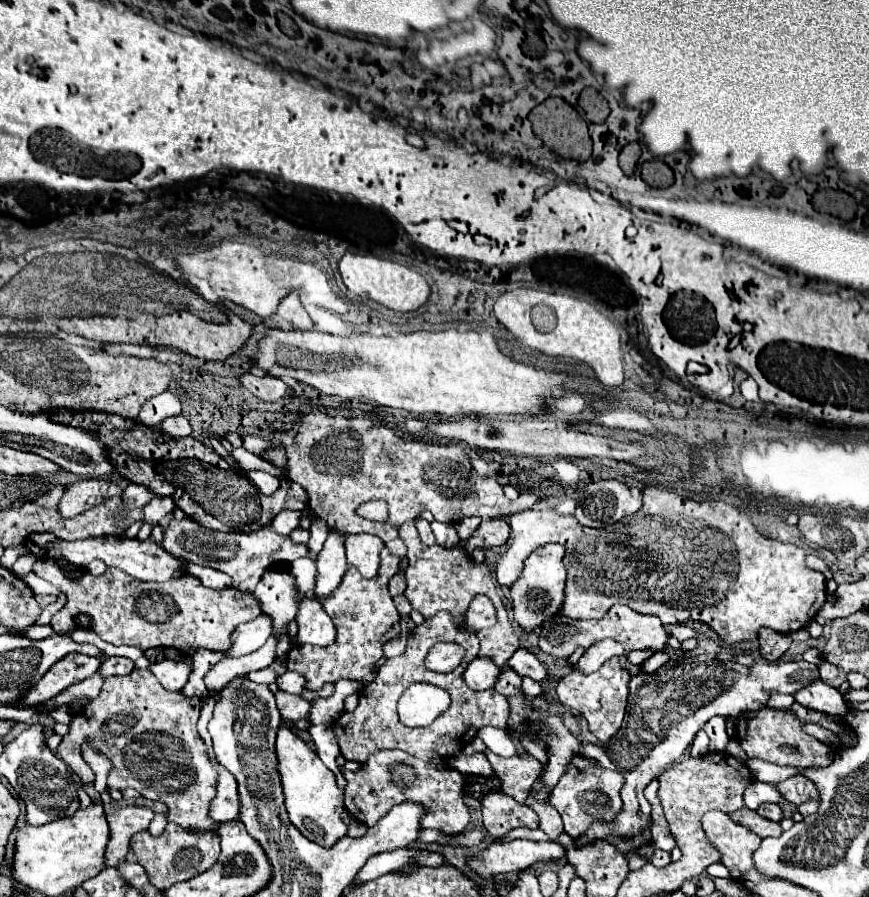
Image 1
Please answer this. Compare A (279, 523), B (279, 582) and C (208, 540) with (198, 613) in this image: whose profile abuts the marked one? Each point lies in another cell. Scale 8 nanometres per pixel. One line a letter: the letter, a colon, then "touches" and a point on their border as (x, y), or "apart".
A: apart
B: touches (257, 601)
C: touches (241, 591)

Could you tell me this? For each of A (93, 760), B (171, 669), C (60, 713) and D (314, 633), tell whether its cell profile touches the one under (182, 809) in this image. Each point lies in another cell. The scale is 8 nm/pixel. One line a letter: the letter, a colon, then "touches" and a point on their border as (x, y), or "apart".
A: touches (90, 765)
B: touches (160, 682)
C: touches (71, 717)
D: apart

